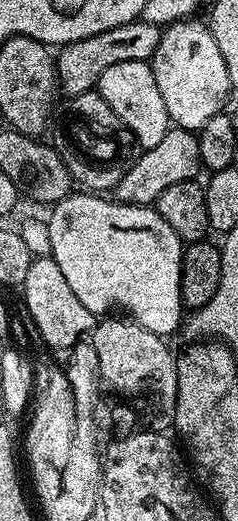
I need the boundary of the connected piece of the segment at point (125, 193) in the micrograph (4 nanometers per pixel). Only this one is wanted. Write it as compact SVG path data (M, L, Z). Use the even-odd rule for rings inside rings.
M172 126L160 143L141 153L142 157L129 169L123 171L118 180L116 199L120 204L145 204L153 205L168 190L168 186L174 186L176 182L193 180L203 171L200 158L200 146L197 135L189 128Z

